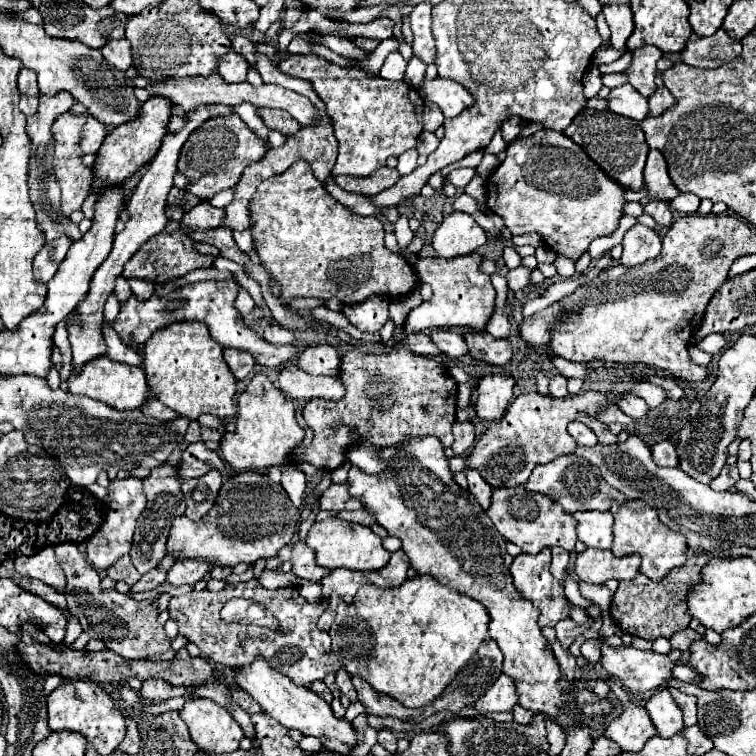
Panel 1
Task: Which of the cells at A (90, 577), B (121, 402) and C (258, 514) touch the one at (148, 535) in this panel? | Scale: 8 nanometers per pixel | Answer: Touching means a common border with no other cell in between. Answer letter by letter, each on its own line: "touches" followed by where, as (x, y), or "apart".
A: apart
B: apart
C: touches (169, 530)

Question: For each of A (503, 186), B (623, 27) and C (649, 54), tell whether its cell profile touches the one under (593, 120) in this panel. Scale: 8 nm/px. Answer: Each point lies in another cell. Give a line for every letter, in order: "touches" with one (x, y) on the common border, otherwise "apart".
A: touches (592, 160)
B: apart
C: apart

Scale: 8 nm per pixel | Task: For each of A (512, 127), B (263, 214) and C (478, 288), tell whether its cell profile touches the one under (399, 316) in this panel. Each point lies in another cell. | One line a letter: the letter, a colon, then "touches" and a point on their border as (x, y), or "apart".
A: apart
B: touches (407, 293)
C: touches (408, 313)

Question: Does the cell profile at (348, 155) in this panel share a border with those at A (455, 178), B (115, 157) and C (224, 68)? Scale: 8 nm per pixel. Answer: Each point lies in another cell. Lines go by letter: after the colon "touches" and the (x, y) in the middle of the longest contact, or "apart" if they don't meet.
A: apart
B: apart
C: apart

